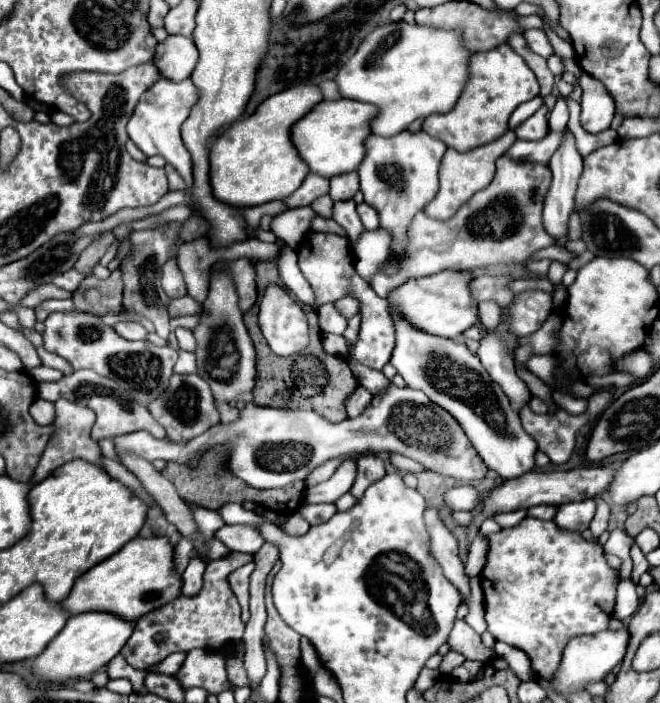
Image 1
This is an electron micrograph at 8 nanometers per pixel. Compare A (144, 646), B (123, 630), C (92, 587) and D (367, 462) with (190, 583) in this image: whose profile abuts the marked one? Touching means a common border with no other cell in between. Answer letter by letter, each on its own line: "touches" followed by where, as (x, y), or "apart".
A: touches (202, 584)
B: apart
C: touches (182, 583)
D: apart

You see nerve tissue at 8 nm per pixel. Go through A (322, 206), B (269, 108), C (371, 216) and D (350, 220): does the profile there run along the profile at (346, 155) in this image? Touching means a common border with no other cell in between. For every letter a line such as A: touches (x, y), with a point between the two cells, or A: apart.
A: apart
B: touches (292, 138)
C: apart
D: apart

